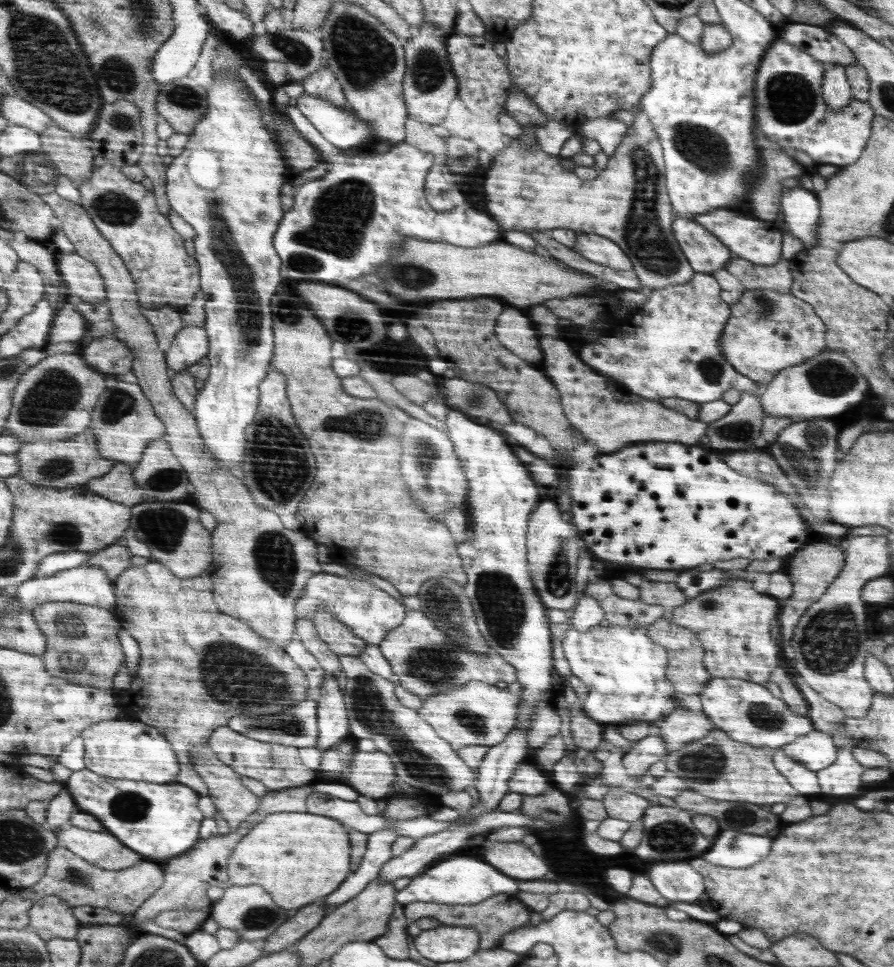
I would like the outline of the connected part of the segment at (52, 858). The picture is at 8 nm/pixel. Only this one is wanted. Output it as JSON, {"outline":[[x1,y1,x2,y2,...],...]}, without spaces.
{"outline":[[59,844,55,850,49,852,44,876,28,890,21,889,21,896,35,903,46,896,54,895,61,897,72,908,82,905,108,907,114,912,124,913,129,917,145,900,164,886,164,874,165,870,162,872,154,862,142,862,124,870,98,868,97,865,89,864,88,861]]}

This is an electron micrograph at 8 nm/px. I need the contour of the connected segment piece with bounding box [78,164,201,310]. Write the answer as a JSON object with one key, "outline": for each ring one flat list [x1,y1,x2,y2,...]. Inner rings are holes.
{"outline":[[105,164,104,166,99,166,94,169,93,176,91,176,91,178,86,182,79,184,79,195,80,200,78,203,87,210,92,220,94,220,95,224,99,228,99,231,102,232,103,235,106,234,106,238,111,242,111,245,114,246,114,250,116,250,116,252,118,252,121,256,121,259,126,262,126,266,130,270,130,273,134,274,134,278,138,280,138,301,142,308,162,309,162,306,174,306,174,310,182,310,182,306,193,303,194,295,199,294,201,285,201,282,198,282,198,264,196,264,196,259,192,258,192,255,188,256,186,248,182,246,183,236,178,236,178,234,174,232,173,226,170,226,171,222,166,220,166,216,160,211,160,208,158,208,156,197,153,195,152,191,146,190,141,182,130,180,130,177,127,177,125,173,121,171,120,166]]}

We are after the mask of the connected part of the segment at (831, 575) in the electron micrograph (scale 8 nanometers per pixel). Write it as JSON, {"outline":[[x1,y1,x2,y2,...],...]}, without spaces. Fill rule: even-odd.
{"outline":[[808,542,802,548,798,549,788,557,788,563,784,572,787,573,788,578,793,584,793,594,786,598,784,602,780,600,778,602,780,608,779,614,776,621,781,626,782,638,779,643,780,649,788,653,788,662,792,663,793,657,789,655,789,644,790,639,793,637,794,629,797,627,802,614,822,597,826,593,826,588,829,588,830,584,834,582,834,579,838,576,838,573,842,570,843,564,845,563,846,553,843,546,839,544,830,544,829,542]]}

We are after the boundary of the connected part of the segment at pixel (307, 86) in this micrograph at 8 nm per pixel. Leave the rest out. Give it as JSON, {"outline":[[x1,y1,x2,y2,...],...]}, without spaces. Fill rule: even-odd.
{"outline":[[326,62,316,72,306,77,303,82,305,93,315,97,323,98,330,101,334,106,352,112,352,108,347,104,341,84,336,78,335,72,328,66]]}

